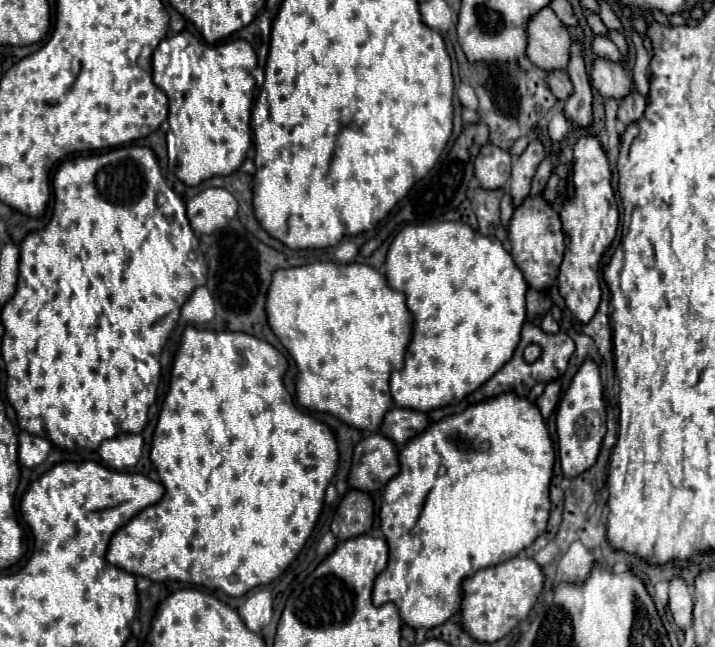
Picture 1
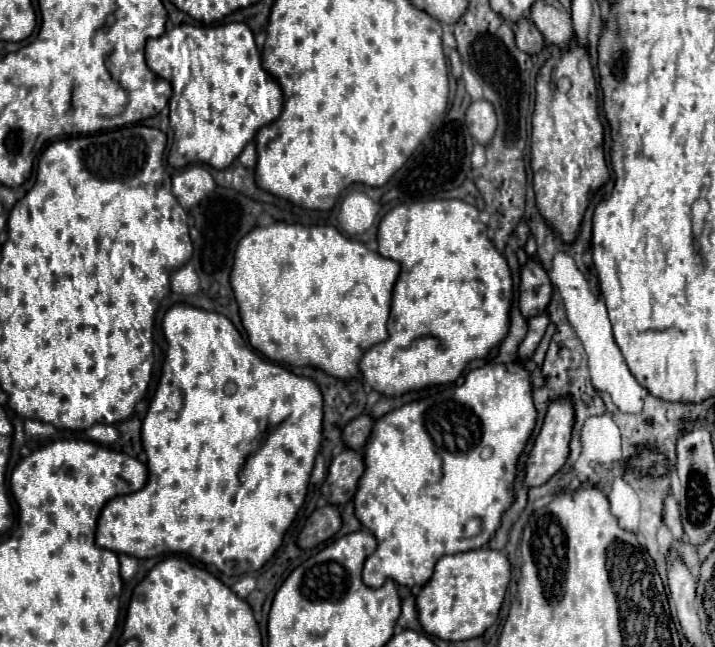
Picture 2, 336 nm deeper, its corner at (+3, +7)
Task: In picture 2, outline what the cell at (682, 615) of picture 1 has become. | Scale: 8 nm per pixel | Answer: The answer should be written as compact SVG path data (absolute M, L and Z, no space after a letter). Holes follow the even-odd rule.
M671 495L665 499L665 517L663 517L663 523L669 527L673 539L681 539L683 537L680 513L677 513L677 505L675 505L675 501L673 501Z

